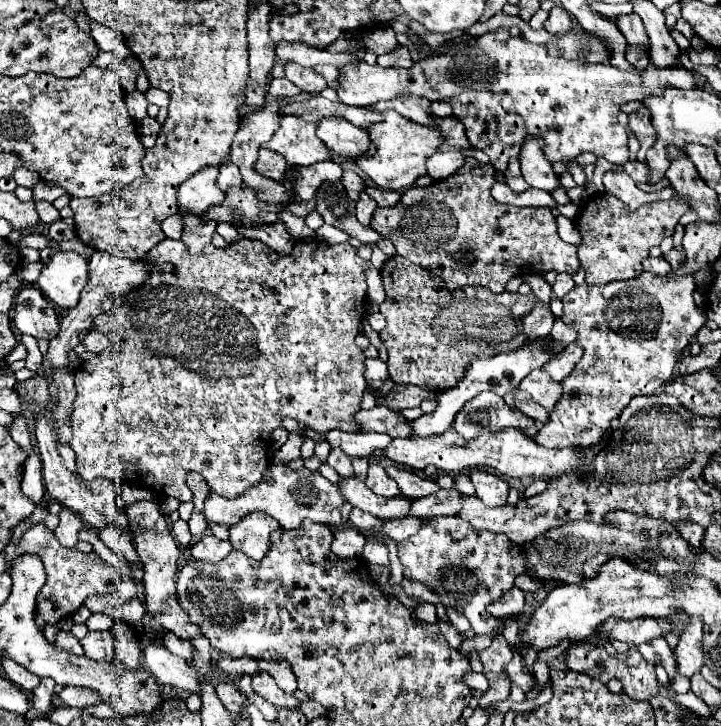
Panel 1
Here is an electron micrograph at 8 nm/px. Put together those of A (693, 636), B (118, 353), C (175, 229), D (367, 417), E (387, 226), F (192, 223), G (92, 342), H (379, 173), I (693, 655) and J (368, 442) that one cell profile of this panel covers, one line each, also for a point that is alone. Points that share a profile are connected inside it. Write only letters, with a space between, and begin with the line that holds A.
A I
B
C
D
E
F
G
H
J

